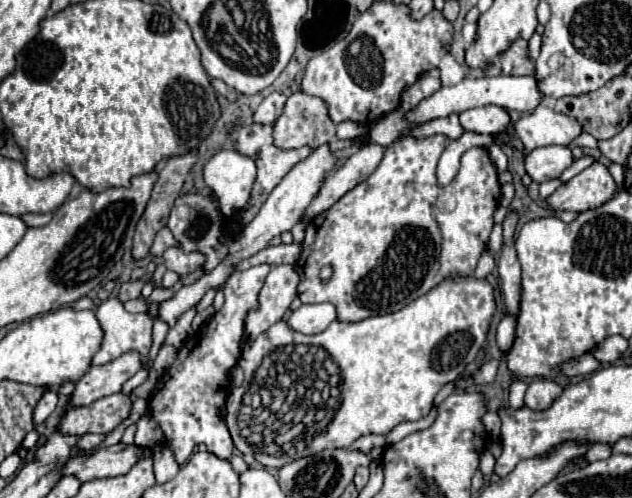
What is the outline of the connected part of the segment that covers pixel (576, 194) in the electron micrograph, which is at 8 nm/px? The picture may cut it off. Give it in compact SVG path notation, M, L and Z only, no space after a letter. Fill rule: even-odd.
M592 163L568 183L560 185L546 203L554 211L588 211L604 205L616 191L616 183L602 163Z

